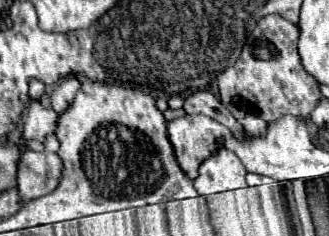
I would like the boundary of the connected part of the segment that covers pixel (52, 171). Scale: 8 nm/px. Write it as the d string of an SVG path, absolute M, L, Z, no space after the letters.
M25 150L17 164L17 190L21 204L53 192L61 180L61 158L57 154Z

